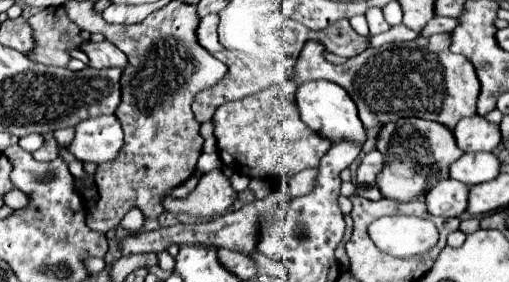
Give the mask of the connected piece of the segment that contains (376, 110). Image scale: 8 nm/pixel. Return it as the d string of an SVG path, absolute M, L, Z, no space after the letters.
M440 33L406 43L388 43L378 49L366 49L344 65L334 65L324 59L324 49L316 41L310 41L298 57L292 81L300 85L314 79L326 79L344 87L356 103L360 121L366 129L398 121L400 117L420 117L442 123L452 131L460 119L476 115L480 81L474 77L470 61L462 55L450 53L448 45L450 35Z

